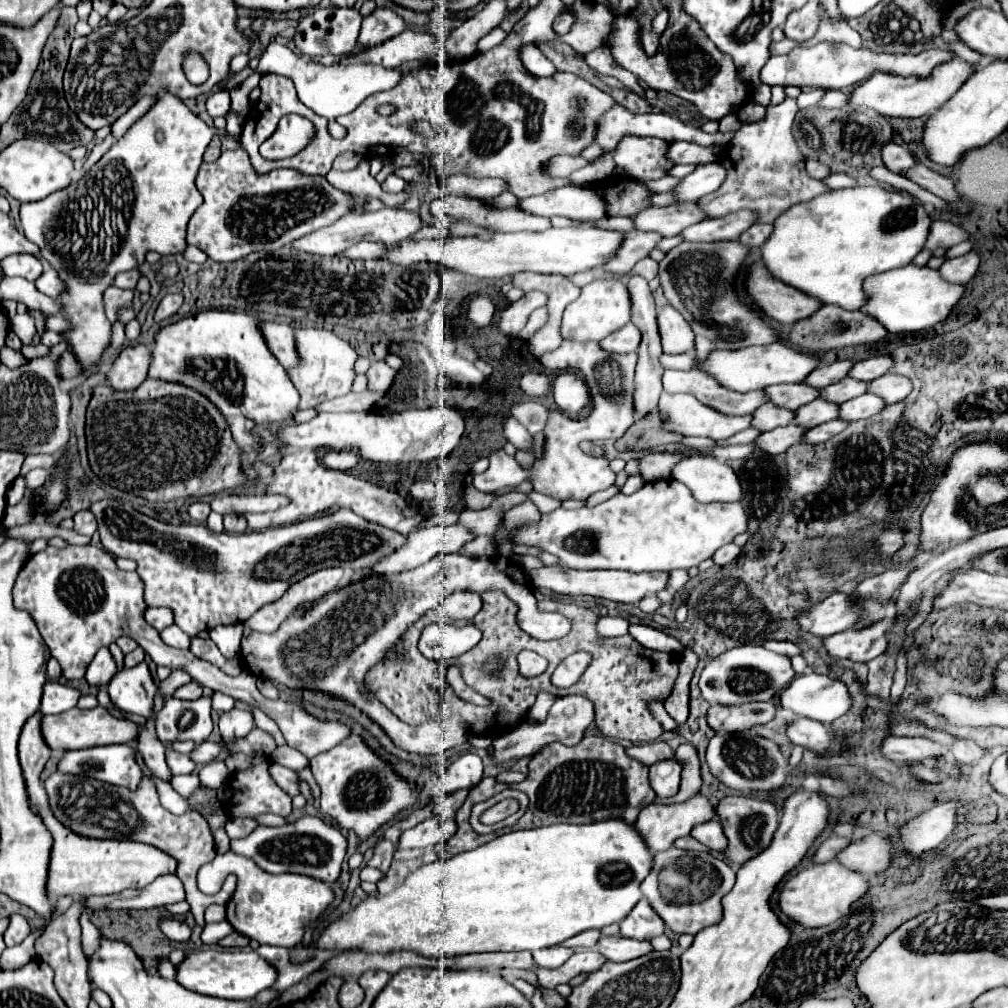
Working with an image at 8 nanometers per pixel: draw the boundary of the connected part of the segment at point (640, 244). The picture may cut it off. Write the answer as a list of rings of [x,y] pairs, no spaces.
[[[645,231],[623,233],[623,241],[621,241],[619,249],[615,251],[615,255],[611,255],[611,259],[603,265],[603,269],[611,271],[615,277],[627,275],[639,259],[649,255],[649,251],[655,247],[655,243],[659,239],[661,239],[661,235],[645,233]]]

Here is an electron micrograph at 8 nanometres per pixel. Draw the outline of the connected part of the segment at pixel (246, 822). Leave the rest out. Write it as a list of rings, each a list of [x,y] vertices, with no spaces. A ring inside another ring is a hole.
[[[229,819],[225,825],[228,837],[243,837],[257,827],[254,819]]]

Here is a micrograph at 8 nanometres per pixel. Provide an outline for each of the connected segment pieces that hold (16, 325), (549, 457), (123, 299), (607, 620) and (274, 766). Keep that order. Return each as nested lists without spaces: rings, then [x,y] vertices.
[[[15,315],[15,319],[11,319],[11,331],[21,339],[23,345],[31,345],[33,337],[37,335],[33,319],[29,315]]]
[[[571,343],[563,345],[541,359],[547,369],[583,369],[587,385],[593,399],[593,411],[585,419],[569,419],[561,411],[549,411],[545,425],[545,443],[543,455],[535,459],[531,467],[521,467],[515,457],[507,455],[503,449],[489,455],[489,469],[473,477],[473,487],[483,493],[495,493],[505,487],[517,487],[523,481],[531,481],[533,491],[555,497],[555,499],[587,499],[595,491],[607,489],[615,483],[615,473],[609,469],[609,461],[601,457],[585,455],[579,447],[581,441],[595,439],[619,439],[635,421],[631,415],[631,391],[633,391],[633,373],[637,363],[637,353],[627,355],[607,355],[599,351],[599,343]]]
[[[116,287],[108,288],[103,295],[103,303],[105,303],[105,315],[109,321],[115,321],[115,311],[123,305],[129,305],[133,297],[133,291],[130,289],[120,289]]]
[[[601,617],[597,623],[597,635],[601,639],[611,639],[611,637],[621,637],[627,635],[629,623],[621,617]]]
[[[271,763],[269,773],[279,783],[279,787],[283,787],[289,795],[297,795],[297,777],[299,775],[295,771],[291,771],[279,763]]]

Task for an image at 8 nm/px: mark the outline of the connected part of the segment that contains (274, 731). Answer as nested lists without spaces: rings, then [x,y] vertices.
[[[248,704],[248,707],[254,714],[255,725],[260,729],[271,733],[271,735],[273,735],[275,739],[277,746],[286,745],[286,741],[281,731],[279,730],[277,724],[272,719],[267,717],[267,715],[265,715],[265,713],[263,713],[261,710],[257,709],[256,707],[253,707],[253,705]]]

